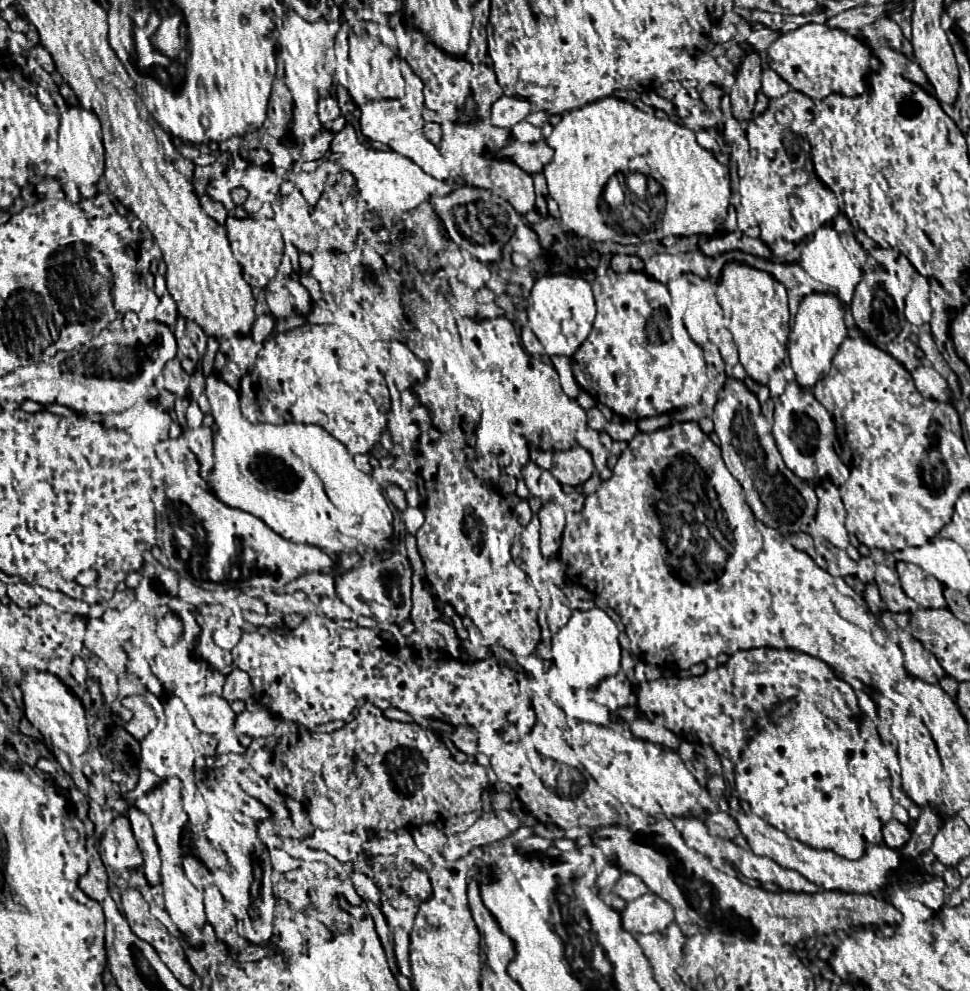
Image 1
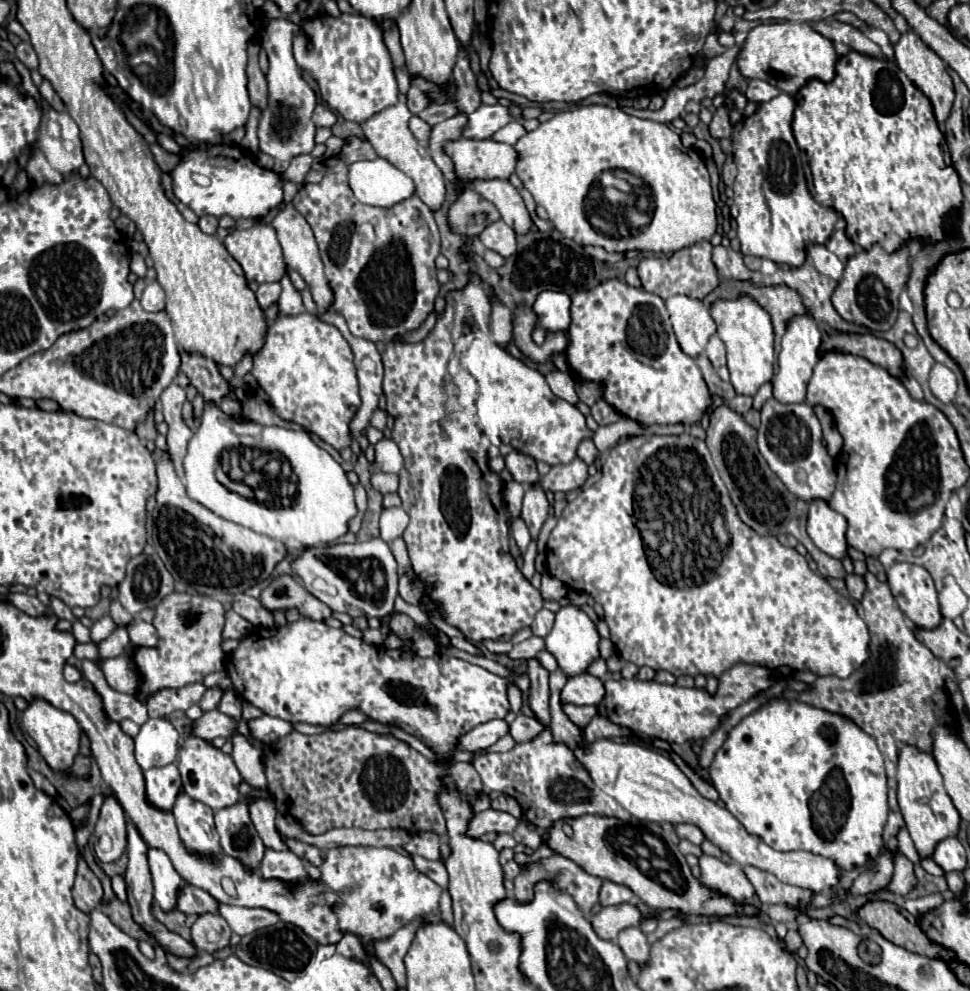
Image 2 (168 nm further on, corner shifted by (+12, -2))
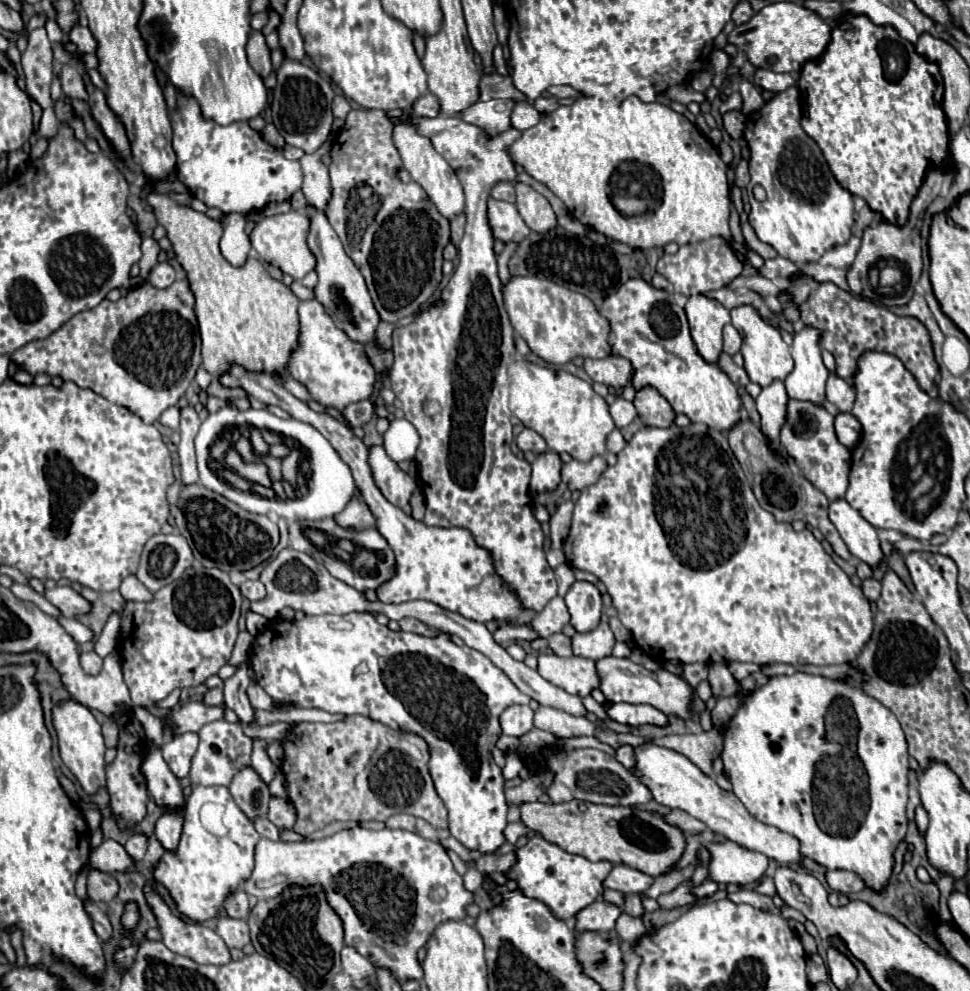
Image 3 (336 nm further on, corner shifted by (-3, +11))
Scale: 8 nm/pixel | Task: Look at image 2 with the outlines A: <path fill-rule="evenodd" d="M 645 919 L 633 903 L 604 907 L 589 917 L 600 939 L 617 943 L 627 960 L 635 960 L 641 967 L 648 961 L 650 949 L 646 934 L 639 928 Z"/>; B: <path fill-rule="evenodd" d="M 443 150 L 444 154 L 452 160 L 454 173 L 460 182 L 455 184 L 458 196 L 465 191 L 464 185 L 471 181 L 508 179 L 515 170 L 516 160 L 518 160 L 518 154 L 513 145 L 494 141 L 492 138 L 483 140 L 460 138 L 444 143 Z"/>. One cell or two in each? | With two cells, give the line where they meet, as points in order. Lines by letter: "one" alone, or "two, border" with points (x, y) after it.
A: two, border (638, 927), (624, 928), (615, 937), (615, 941)
B: one

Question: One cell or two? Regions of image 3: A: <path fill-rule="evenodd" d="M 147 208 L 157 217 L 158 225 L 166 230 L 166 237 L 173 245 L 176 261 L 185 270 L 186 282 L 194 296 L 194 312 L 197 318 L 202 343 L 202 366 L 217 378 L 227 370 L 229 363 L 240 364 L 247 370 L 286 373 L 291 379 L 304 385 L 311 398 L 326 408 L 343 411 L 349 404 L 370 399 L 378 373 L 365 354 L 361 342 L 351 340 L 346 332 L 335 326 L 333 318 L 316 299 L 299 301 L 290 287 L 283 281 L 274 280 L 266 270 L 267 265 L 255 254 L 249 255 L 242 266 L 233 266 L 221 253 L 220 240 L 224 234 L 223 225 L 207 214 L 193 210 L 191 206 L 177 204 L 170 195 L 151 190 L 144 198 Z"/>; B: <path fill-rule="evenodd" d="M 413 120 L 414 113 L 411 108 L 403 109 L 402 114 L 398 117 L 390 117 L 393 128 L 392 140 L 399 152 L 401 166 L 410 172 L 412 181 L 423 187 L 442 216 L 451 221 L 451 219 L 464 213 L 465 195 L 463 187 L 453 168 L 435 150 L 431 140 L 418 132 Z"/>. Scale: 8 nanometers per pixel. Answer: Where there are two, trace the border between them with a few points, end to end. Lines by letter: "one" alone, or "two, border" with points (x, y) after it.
A: two, border (300, 301), (296, 310), (298, 334), (295, 347), (290, 352), (286, 361), (286, 372)
B: one

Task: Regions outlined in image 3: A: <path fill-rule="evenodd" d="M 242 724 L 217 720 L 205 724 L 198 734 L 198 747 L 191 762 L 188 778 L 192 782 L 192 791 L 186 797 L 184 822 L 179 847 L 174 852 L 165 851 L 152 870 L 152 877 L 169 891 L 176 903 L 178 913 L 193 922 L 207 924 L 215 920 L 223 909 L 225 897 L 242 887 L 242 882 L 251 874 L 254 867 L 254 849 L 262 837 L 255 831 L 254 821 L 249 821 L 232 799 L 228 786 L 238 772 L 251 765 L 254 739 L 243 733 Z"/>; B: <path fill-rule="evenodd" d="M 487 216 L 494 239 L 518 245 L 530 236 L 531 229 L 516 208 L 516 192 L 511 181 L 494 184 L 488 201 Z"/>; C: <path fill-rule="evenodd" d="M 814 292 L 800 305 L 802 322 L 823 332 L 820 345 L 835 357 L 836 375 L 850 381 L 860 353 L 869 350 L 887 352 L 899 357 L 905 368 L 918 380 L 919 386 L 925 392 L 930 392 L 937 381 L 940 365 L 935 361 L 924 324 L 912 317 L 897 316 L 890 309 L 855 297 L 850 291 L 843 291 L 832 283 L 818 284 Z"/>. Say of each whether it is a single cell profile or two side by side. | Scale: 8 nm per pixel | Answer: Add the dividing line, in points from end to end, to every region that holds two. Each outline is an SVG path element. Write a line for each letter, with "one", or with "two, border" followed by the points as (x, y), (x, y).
A: two, border (192, 785), (222, 785), (227, 787)
B: two, border (490, 197), (503, 200), (515, 203)
C: one

